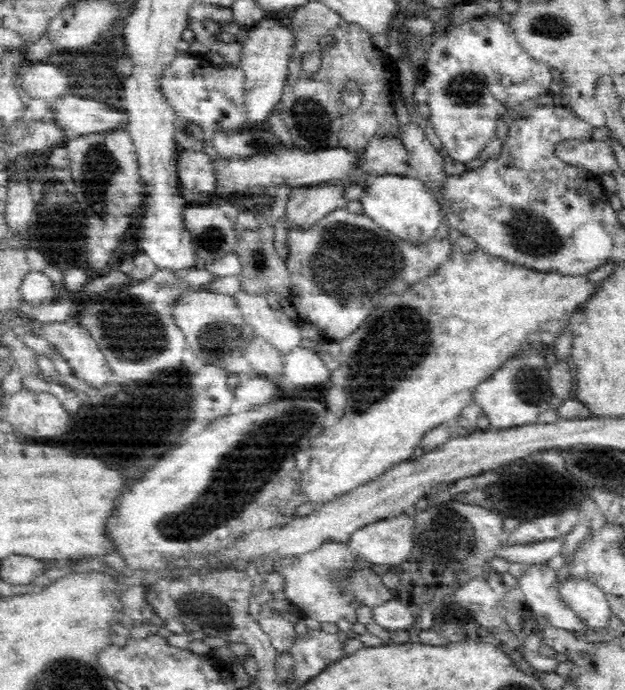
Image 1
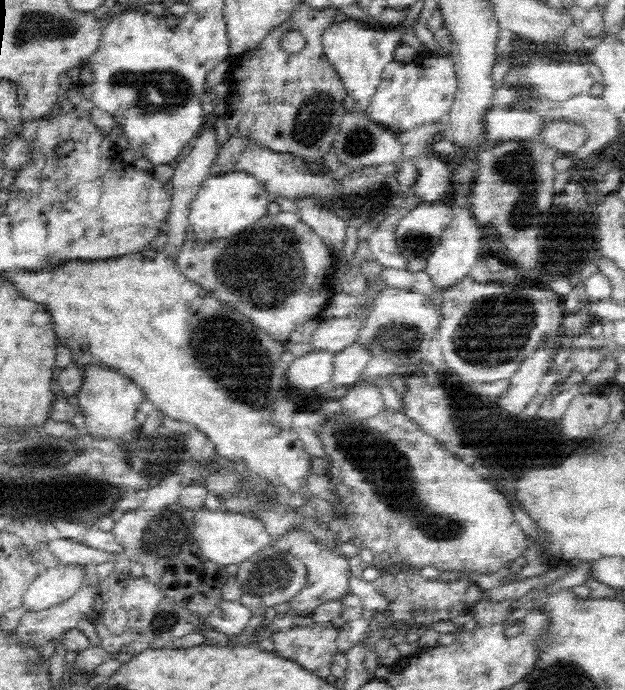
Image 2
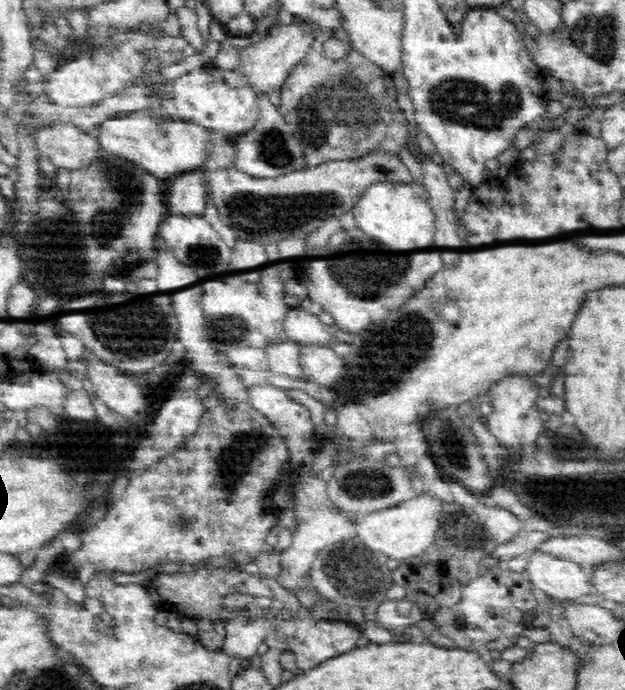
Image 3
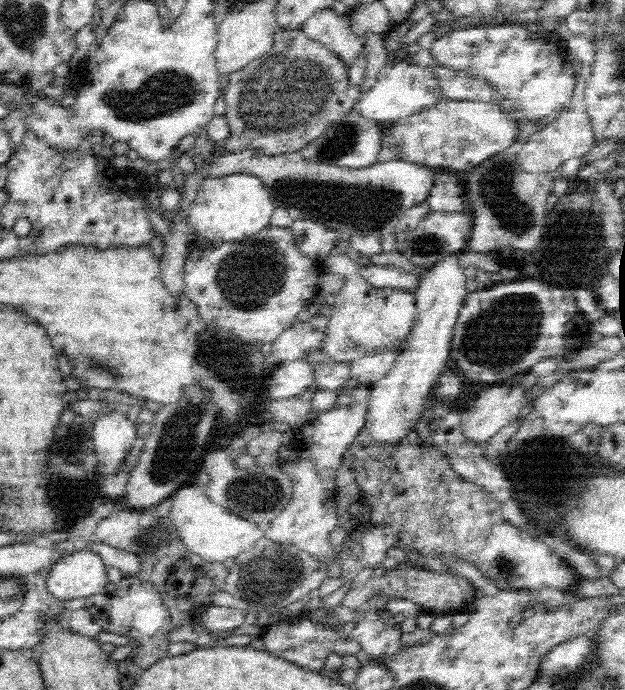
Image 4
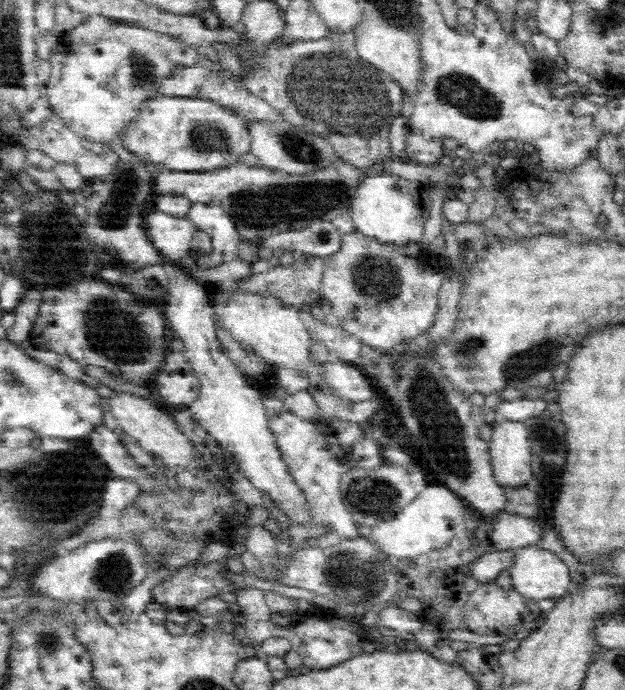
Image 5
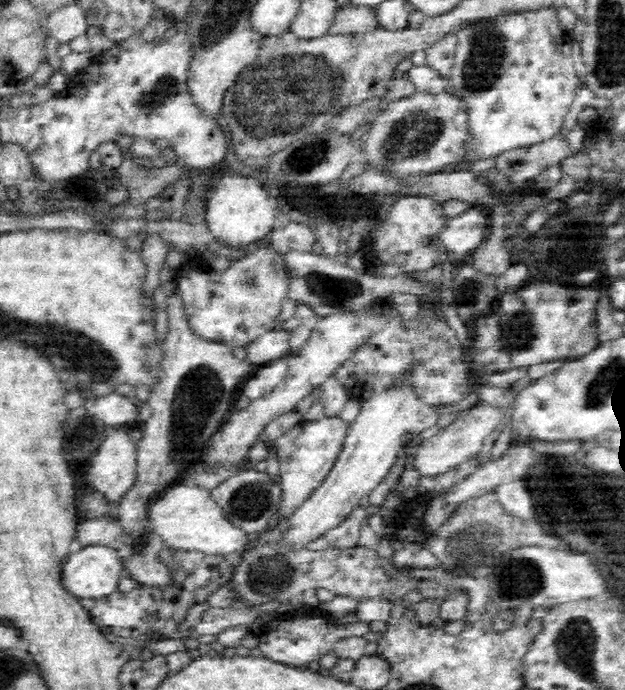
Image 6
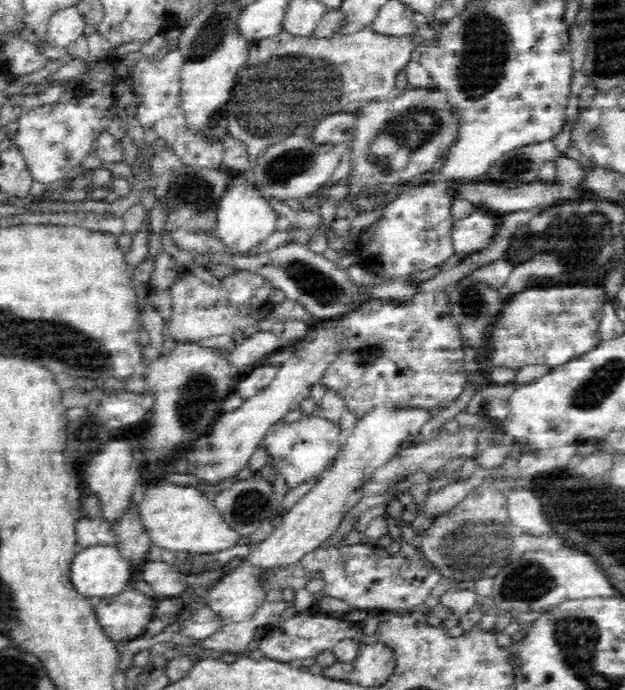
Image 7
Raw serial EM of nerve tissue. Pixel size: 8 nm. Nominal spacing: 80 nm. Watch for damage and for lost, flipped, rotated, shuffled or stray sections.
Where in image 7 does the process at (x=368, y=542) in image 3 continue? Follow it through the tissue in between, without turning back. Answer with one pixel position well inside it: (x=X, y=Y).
(x=182, y=519)

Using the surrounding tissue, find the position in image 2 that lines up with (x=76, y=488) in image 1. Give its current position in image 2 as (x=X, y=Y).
(x=548, y=488)

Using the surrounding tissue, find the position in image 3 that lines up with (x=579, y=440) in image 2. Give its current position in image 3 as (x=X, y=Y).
(x=44, y=431)

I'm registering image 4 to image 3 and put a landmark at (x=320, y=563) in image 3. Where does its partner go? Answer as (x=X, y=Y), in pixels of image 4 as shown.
(x=303, y=568)

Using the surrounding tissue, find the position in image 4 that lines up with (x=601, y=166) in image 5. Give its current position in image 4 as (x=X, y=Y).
(x=23, y=166)

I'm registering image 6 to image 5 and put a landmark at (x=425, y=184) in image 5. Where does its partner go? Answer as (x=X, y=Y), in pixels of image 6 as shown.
(x=199, y=184)

